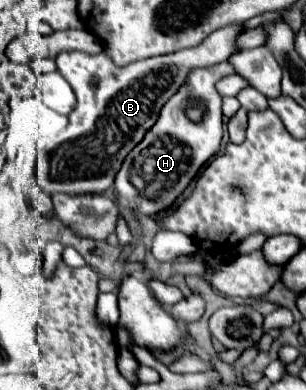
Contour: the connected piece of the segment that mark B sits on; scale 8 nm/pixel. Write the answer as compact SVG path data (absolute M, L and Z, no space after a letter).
M231 24L225 28L219 28L217 32L209 34L199 46L185 48L181 52L145 58L139 62L133 62L125 68L117 68L105 52L97 56L89 56L85 52L63 52L57 56L57 70L63 74L63 78L71 84L77 106L69 114L67 128L47 146L47 152L41 152L39 164L37 164L37 180L45 194L99 194L113 186L115 176L125 160L125 156L143 140L145 132L155 124L161 106L187 82L187 76L195 68L207 68L215 66L219 62L225 62L235 52L235 36L241 32L241 24Z

